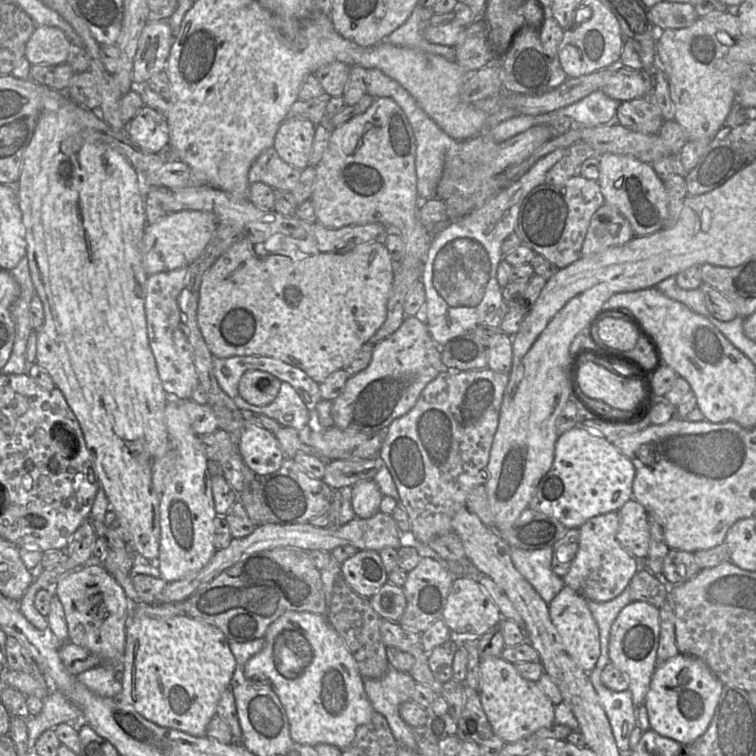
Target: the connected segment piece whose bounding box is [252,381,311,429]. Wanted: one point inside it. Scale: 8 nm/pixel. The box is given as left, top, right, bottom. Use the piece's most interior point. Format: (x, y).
(288, 408)

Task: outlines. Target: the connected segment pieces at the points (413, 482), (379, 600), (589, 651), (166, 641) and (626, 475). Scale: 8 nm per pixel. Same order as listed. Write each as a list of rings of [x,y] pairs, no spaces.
[[[489,368],[467,371],[444,370],[437,375],[421,392],[415,405],[405,415],[395,419],[388,427],[378,458],[390,472],[398,493],[398,505],[406,511],[410,524],[410,533],[423,544],[428,544],[434,537],[452,530],[451,521],[456,512],[465,506],[469,492],[478,485],[485,485],[488,480],[488,462],[493,439],[499,424],[500,410],[504,391],[509,382],[509,373],[495,372]]]
[[[388,583],[368,600],[377,614],[392,622],[398,622],[406,608],[406,597],[402,587]]]
[[[565,586],[548,603],[548,607],[551,621],[561,638],[566,653],[582,671],[589,673],[600,656],[600,634],[598,625],[587,606],[587,599],[569,586]]]
[[[133,613],[126,627],[122,662],[122,690],[114,698],[132,706],[147,720],[159,726],[193,736],[207,736],[207,724],[217,714],[218,701],[221,694],[229,688],[236,666],[229,641],[217,627],[188,615],[146,617],[134,616]]]
[[[575,427],[558,437],[553,465],[540,481],[529,509],[555,518],[569,529],[579,528],[592,517],[619,511],[627,501],[633,499],[635,473],[631,460],[623,455],[613,443],[595,430]]]

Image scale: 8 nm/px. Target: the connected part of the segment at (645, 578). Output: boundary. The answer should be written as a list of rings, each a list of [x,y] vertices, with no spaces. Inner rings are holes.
[[[648,569],[639,570],[632,578],[629,587],[634,601],[647,602],[657,608],[667,600],[670,589],[670,585]]]

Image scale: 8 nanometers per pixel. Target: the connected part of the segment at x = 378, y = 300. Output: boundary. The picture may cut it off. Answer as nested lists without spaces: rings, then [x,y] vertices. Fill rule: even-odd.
[[[275,233],[264,241],[257,243],[253,243],[251,239],[244,237],[232,244],[204,273],[199,287],[197,324],[214,357],[237,355],[270,356],[300,368],[315,382],[321,383],[331,373],[348,366],[362,345],[367,343],[385,322],[394,268],[395,262],[382,241],[365,242],[347,252],[332,253],[320,252],[316,243],[312,240],[296,239],[281,233]]]

